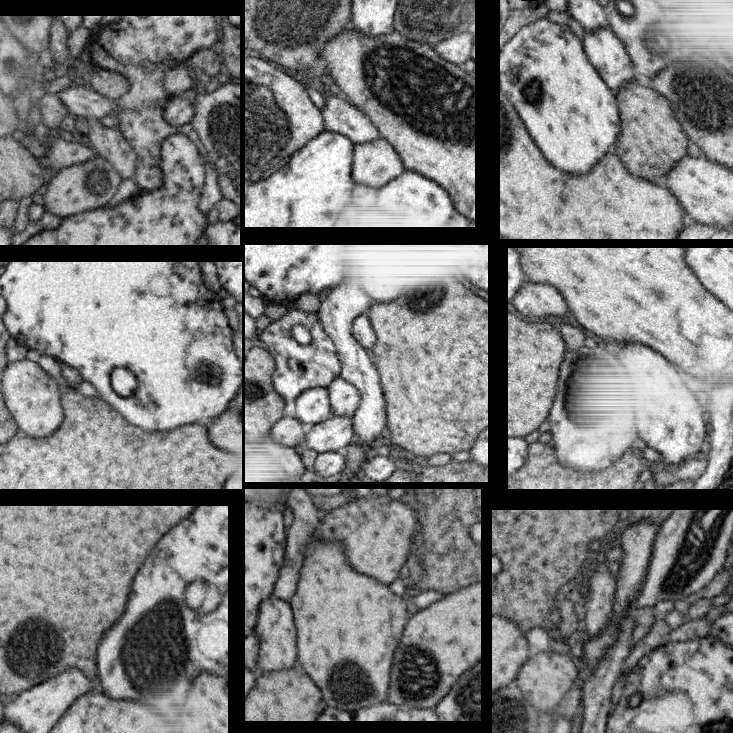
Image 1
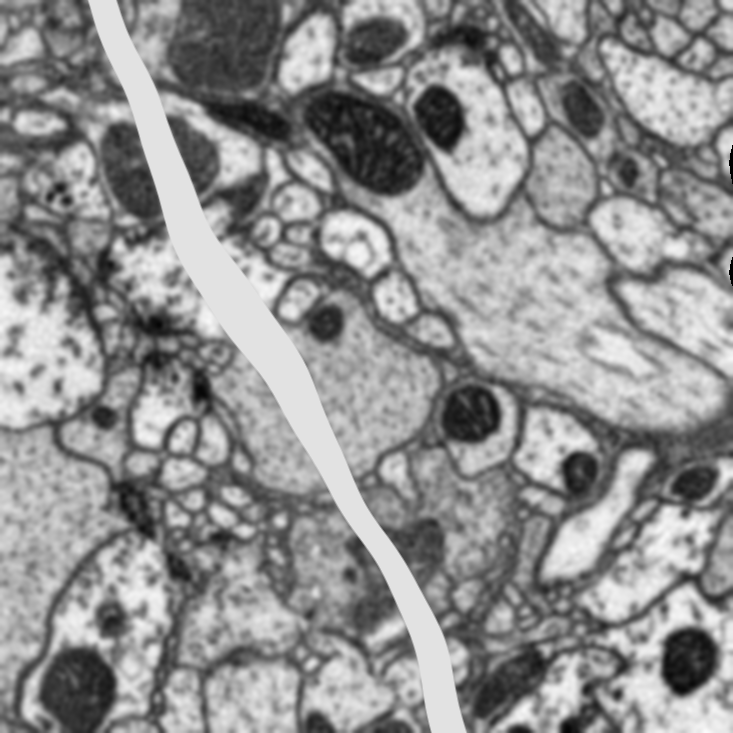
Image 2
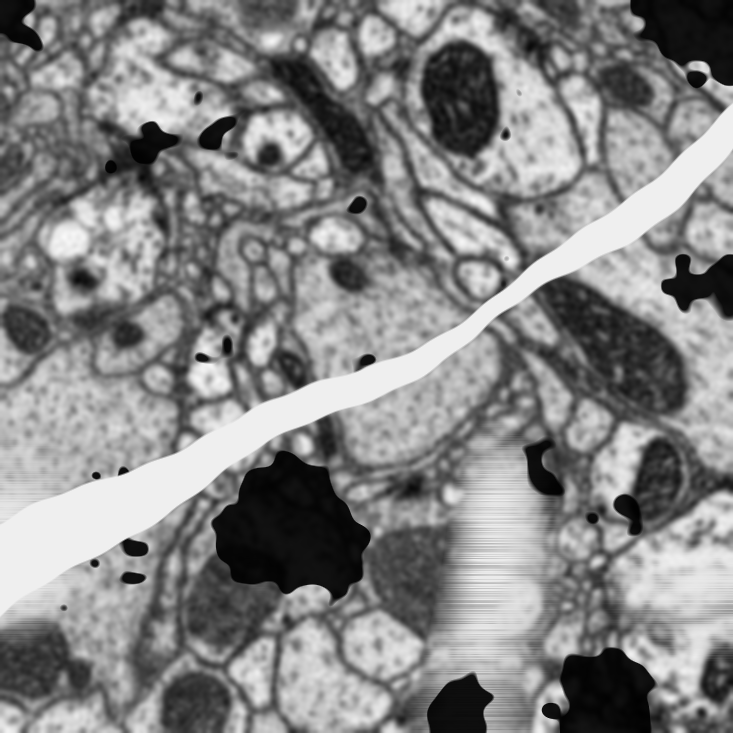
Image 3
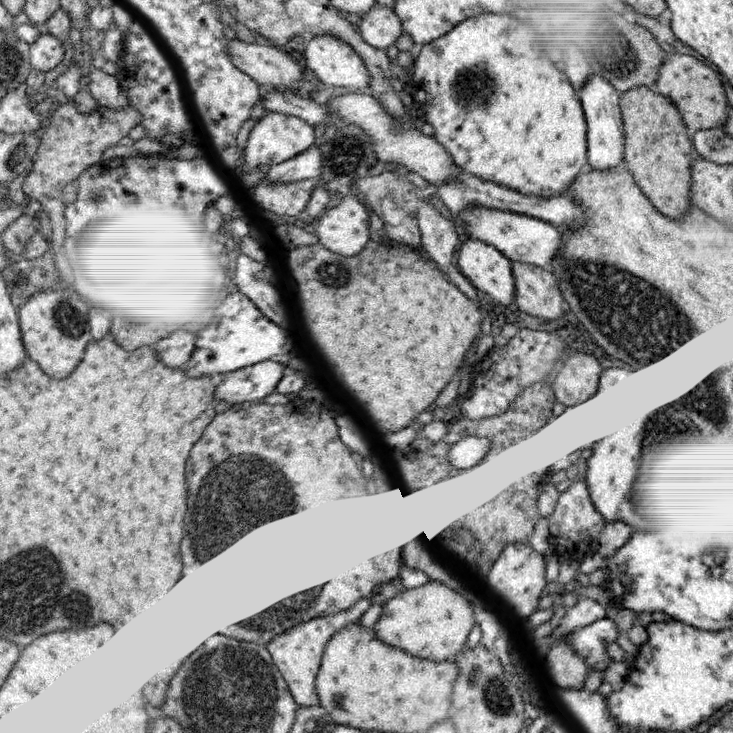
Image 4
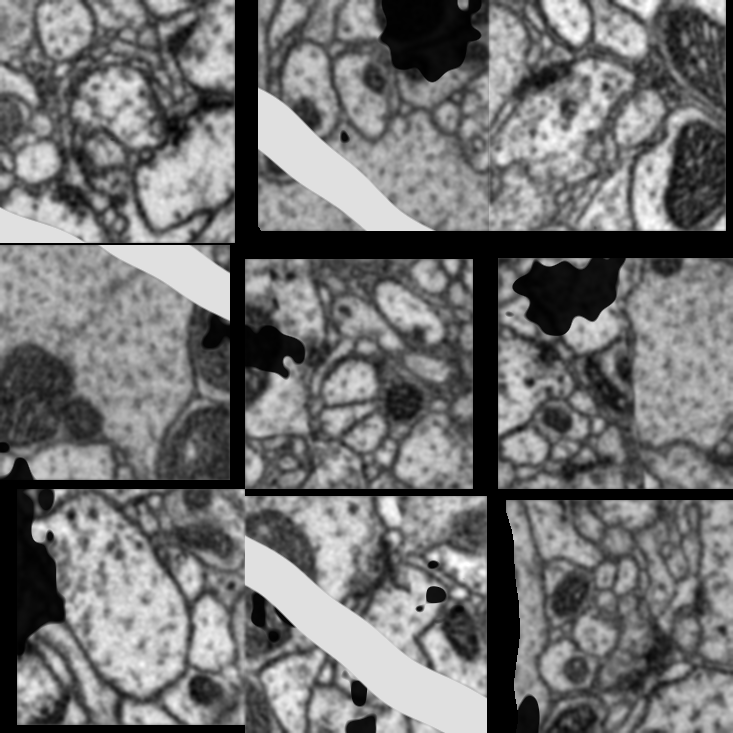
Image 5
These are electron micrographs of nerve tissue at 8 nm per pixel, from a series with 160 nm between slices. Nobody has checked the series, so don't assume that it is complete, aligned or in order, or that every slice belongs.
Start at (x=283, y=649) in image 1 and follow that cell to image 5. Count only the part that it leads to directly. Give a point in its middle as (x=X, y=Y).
(x=287, y=682)

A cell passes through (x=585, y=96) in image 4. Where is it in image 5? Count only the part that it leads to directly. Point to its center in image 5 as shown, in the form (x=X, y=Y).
(x=211, y=646)

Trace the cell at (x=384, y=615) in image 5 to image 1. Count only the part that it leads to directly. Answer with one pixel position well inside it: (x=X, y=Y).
(x=437, y=646)

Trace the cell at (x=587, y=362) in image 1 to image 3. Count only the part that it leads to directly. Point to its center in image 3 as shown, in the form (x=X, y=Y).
(x=591, y=422)

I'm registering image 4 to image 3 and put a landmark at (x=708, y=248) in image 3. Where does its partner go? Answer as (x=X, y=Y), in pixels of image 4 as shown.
(x=697, y=187)

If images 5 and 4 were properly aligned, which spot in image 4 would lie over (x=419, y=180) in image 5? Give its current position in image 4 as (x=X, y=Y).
(x=117, y=421)

